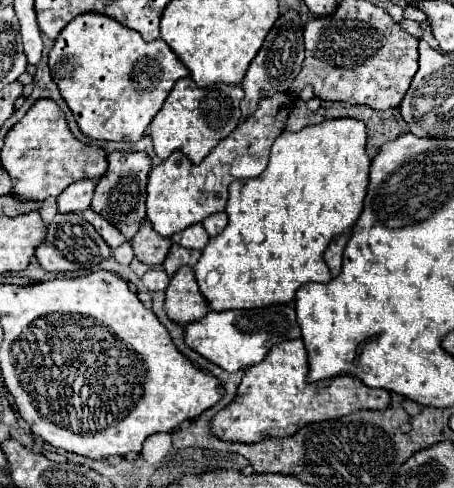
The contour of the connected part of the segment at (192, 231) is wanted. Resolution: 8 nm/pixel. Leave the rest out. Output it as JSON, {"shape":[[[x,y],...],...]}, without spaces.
{"shape":[[[192,224],[190,228],[172,236],[174,244],[184,246],[184,248],[198,248],[198,250],[202,250],[208,244],[208,240],[210,240],[210,236],[202,224]]]}

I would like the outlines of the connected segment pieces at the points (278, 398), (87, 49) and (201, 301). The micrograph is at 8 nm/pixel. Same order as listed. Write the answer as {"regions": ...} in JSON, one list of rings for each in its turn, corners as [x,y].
{"regions":[[[[302,339],[286,340],[278,346],[274,346],[260,364],[254,364],[246,370],[246,374],[238,386],[236,398],[214,416],[212,432],[214,432],[214,436],[218,436],[222,440],[260,442],[266,438],[292,436],[302,426],[312,424],[312,422],[334,420],[334,418],[352,414],[356,410],[384,410],[388,406],[390,406],[390,392],[388,390],[368,388],[354,374],[340,374],[340,376],[324,380],[324,382],[308,382],[308,352],[304,348],[304,342]]],[[[94,12],[80,14],[58,34],[48,66],[82,134],[100,140],[140,140],[174,82],[188,76],[188,68],[164,40],[146,42],[136,30]]],[[[190,266],[178,268],[166,288],[166,314],[176,324],[190,324],[210,312],[204,294],[198,288],[196,274]]]]}

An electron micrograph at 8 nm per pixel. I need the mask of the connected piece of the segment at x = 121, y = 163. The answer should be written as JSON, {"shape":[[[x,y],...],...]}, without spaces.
{"shape":[[[112,152],[108,154],[108,172],[100,178],[92,210],[106,218],[110,224],[114,224],[126,240],[132,240],[140,228],[140,222],[146,218],[146,180],[148,172],[152,168],[152,160],[146,152]]]}

